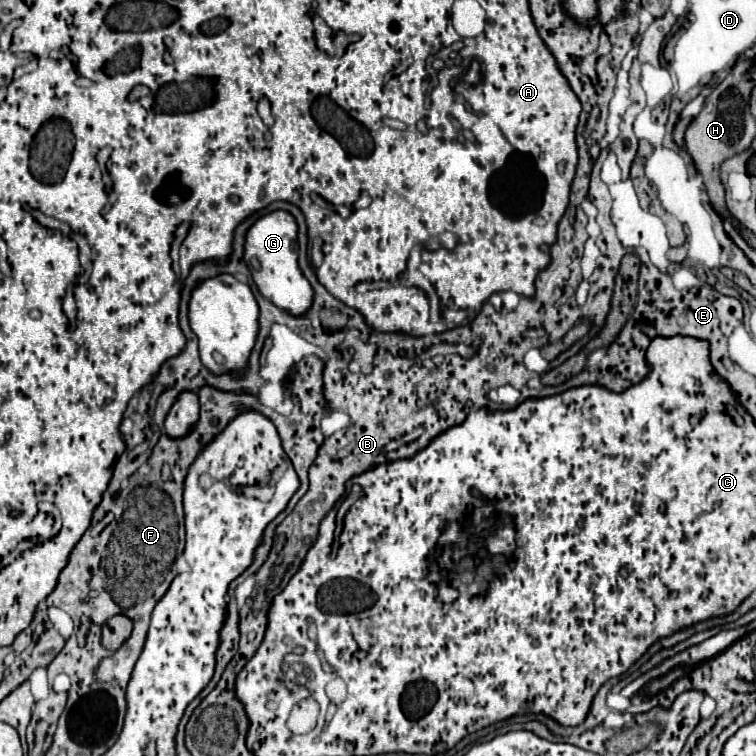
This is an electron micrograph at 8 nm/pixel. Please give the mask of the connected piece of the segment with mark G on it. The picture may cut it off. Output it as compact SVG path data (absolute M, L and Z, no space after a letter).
M274 211L260 217L246 235L246 261L248 265L260 263L260 269L252 269L258 291L270 299L276 307L284 309L292 317L304 317L314 303L314 289L302 275L298 265L298 225L288 211Z

